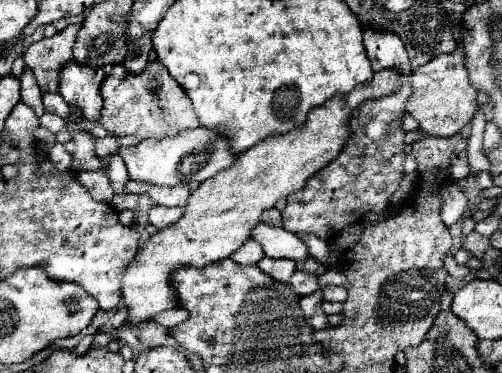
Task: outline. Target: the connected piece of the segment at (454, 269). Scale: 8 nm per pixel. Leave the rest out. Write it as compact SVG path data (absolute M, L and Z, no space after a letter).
M448 255L448 257L446 257L444 267L446 267L446 269L448 269L448 273L450 273L454 279L458 279L458 281L460 281L460 279L464 279L464 277L468 275L468 271L470 271L466 265L458 265L458 263L454 261L454 257L452 257L452 255Z

